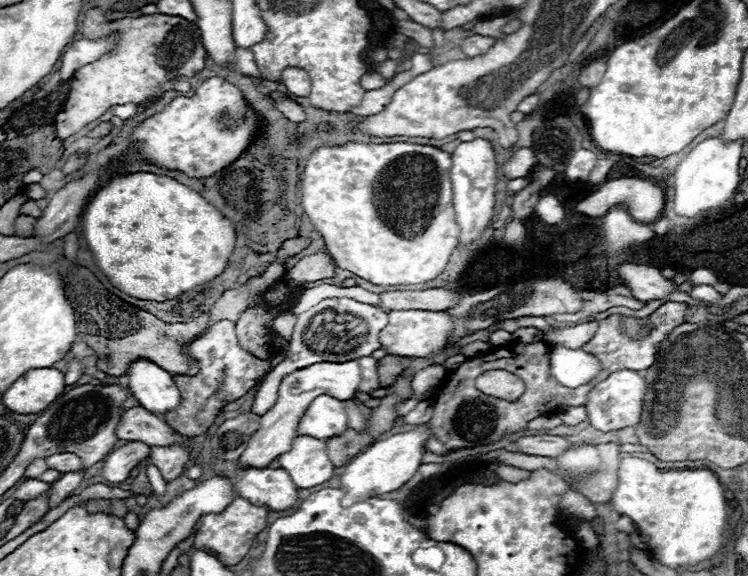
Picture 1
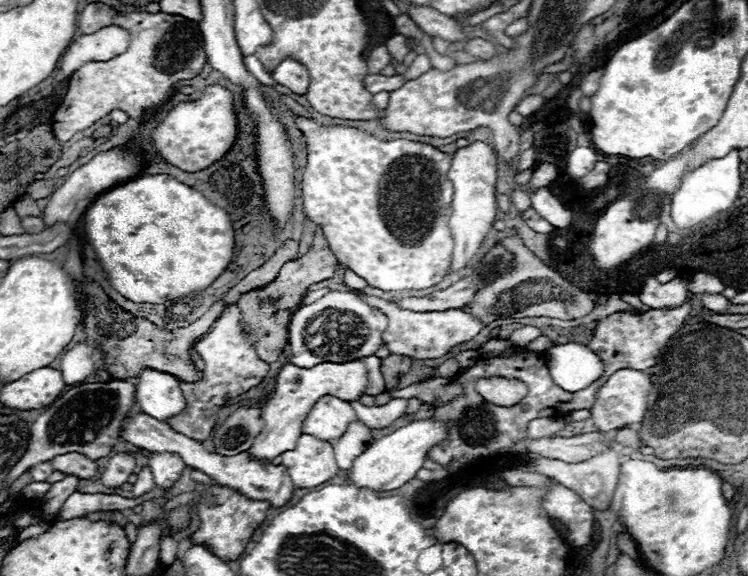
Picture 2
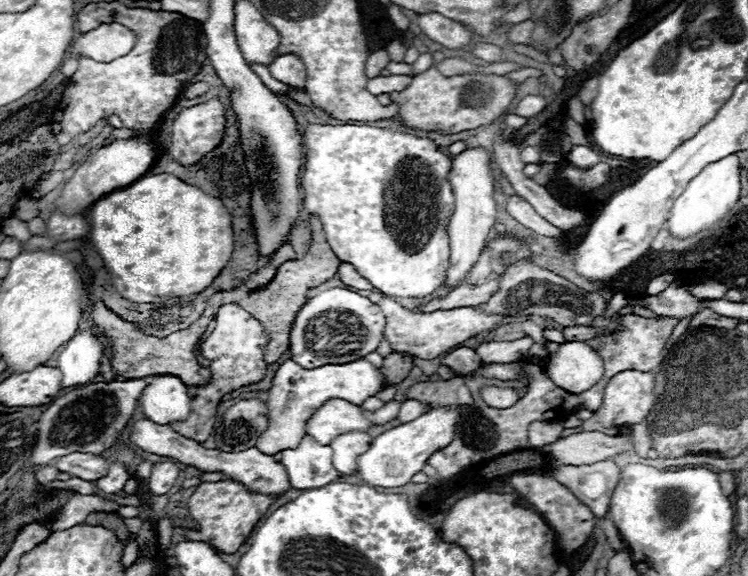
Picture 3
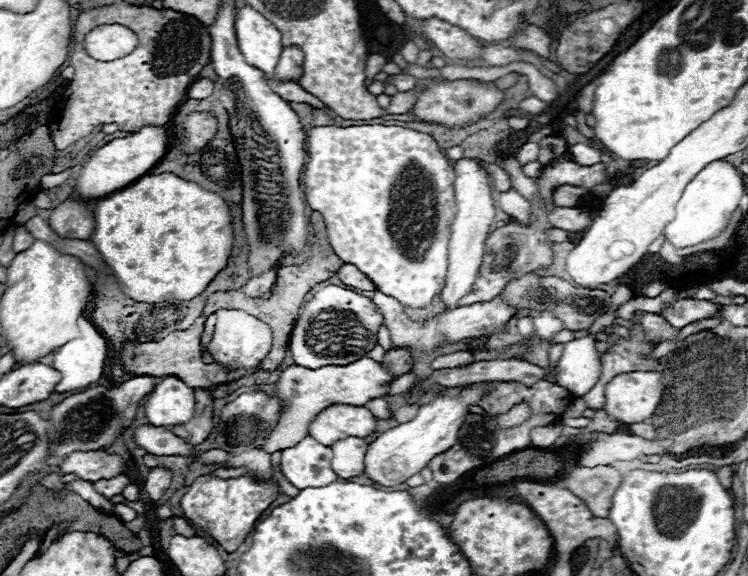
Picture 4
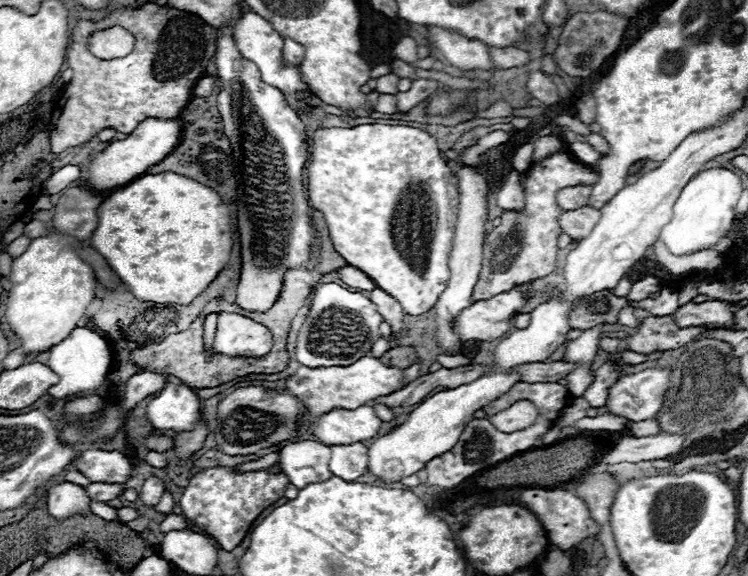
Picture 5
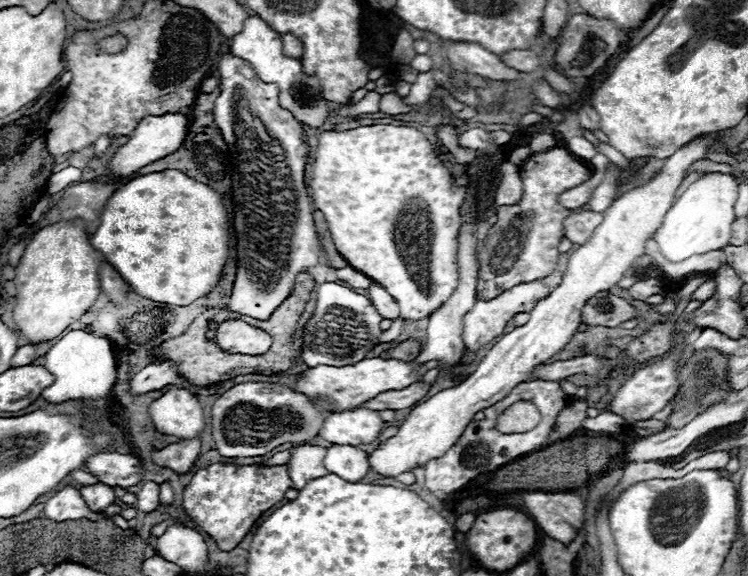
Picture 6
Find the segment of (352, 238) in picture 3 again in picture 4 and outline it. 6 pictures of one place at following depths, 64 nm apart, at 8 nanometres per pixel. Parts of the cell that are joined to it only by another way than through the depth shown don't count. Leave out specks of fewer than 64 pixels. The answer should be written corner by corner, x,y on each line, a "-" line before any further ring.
314,126
306,134
306,146
308,162
300,183
306,194
306,204
324,218
332,250
342,262
354,264
366,274
380,292
412,308
426,308
444,288
450,224
456,214
452,188
454,168
440,152
436,140
402,126

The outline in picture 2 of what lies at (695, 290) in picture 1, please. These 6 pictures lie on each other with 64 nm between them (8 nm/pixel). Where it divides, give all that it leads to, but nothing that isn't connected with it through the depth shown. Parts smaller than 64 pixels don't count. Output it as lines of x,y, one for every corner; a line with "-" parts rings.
708,292
700,294
700,302
704,308
710,308
714,312
724,312
730,306
728,298
724,298
722,294
708,294

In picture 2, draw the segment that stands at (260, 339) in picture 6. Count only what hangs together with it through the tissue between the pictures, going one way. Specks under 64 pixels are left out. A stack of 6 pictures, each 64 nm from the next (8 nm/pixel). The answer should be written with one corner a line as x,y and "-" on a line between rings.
237,304
227,306
220,319
216,320
208,334
204,334
196,344
194,350
202,356
206,368
202,370
202,378
196,382
180,380
182,394
186,398
186,408
178,414
168,418
168,424
194,440
206,440
216,424
218,410
230,400
240,396
242,392
250,390
252,386
260,384
268,374
268,362
260,360
254,350
254,338
246,334
240,325
241,310

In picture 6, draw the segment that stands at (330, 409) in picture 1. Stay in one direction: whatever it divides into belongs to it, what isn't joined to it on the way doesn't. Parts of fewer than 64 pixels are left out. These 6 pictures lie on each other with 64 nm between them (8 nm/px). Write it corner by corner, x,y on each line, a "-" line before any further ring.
356,408
346,412
330,412
324,418
324,424
318,432
320,438
332,442
332,444
370,444
376,440
382,432
382,418
376,410
368,408

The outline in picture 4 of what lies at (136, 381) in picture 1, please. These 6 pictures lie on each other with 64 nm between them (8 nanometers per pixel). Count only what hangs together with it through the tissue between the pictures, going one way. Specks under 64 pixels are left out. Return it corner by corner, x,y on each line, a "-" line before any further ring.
176,376
160,378
144,400
144,412
154,426
186,424
194,412
194,390

